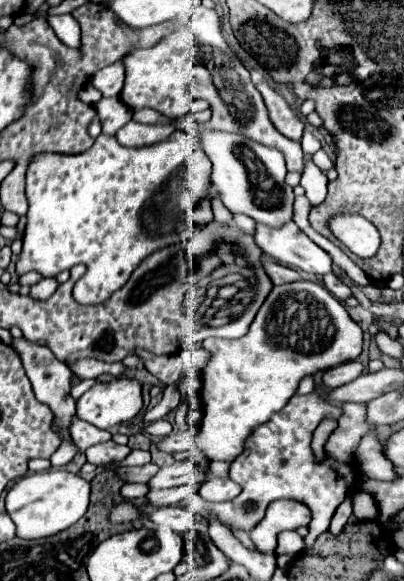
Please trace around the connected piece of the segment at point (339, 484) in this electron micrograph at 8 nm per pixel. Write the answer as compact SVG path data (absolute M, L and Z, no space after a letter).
M312 391L308 395L294 395L280 413L276 413L268 423L256 427L250 433L250 437L246 439L244 453L232 461L230 479L242 485L242 493L232 501L220 505L186 503L186 507L196 515L204 517L206 521L216 519L228 529L242 529L248 533L252 527L256 527L262 521L266 507L274 499L296 499L312 511L310 533L306 537L306 549L310 549L312 543L322 533L328 531L336 507L344 501L344 497L356 483L356 475L354 475L356 465L352 467L350 463L336 463L328 457L318 465L314 463L310 441L314 429L320 425L324 417L338 419L340 407L328 403L318 391Z

